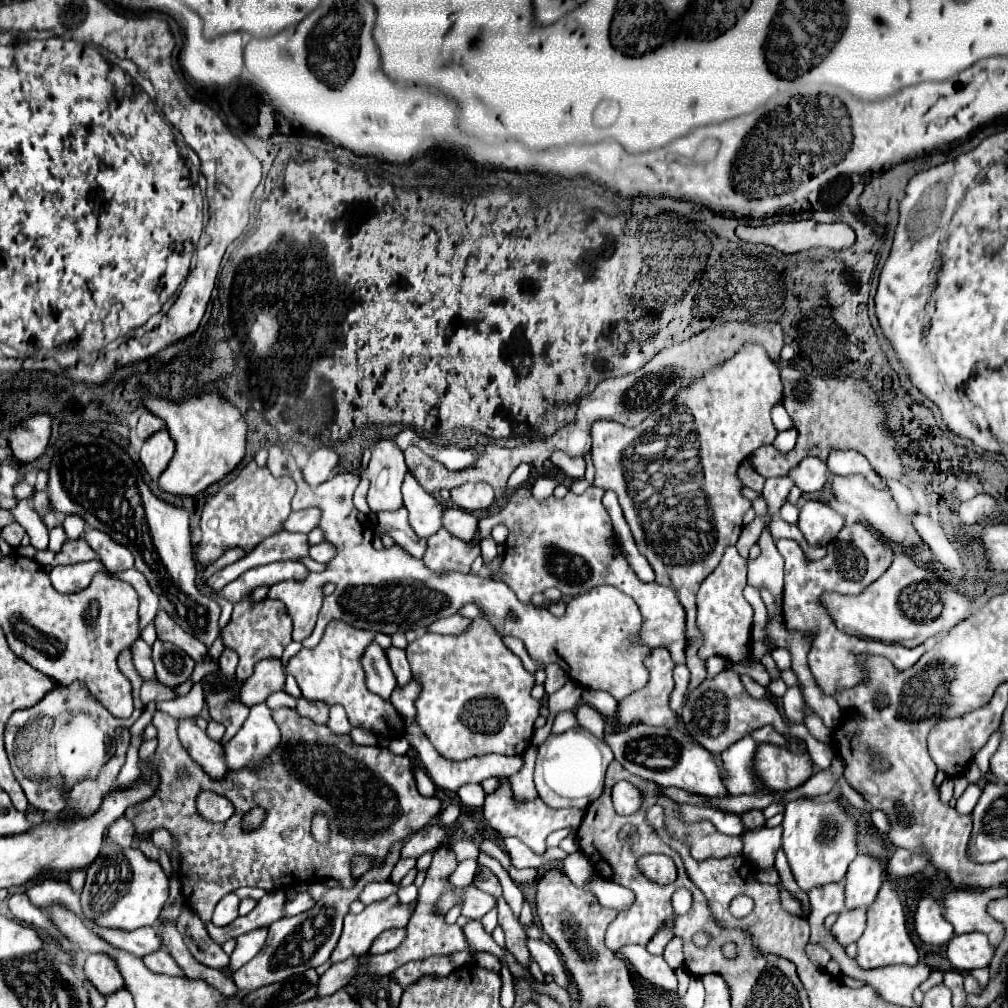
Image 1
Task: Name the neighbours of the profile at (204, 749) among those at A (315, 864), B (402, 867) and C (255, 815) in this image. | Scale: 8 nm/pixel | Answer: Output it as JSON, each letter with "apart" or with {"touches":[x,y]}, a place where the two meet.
{"A":{"touches":[194,760]},"B":"apart","C":"apart"}

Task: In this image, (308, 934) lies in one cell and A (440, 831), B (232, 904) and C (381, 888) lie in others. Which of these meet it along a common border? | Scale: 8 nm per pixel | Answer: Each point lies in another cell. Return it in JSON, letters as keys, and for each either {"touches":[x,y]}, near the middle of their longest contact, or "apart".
{"A":{"touches":[402,848]},"B":"apart","C":{"touches":[370,882]}}

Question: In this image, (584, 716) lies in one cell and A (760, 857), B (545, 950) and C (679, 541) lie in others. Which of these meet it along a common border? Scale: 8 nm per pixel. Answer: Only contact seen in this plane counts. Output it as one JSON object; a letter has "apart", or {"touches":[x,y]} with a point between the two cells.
{"A":"apart","B":"apart","C":"apart"}

